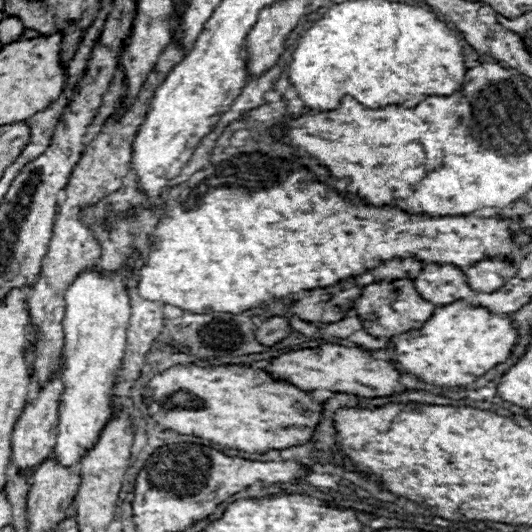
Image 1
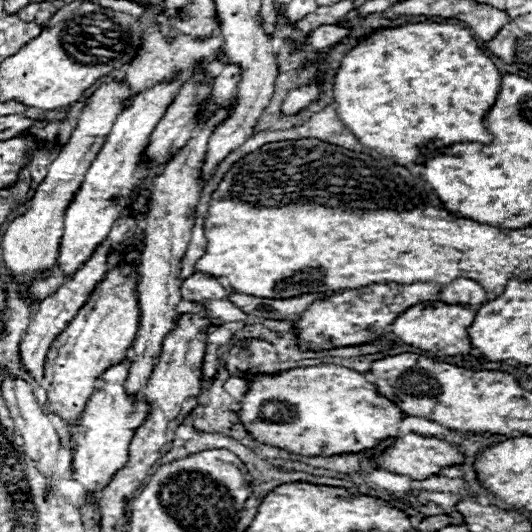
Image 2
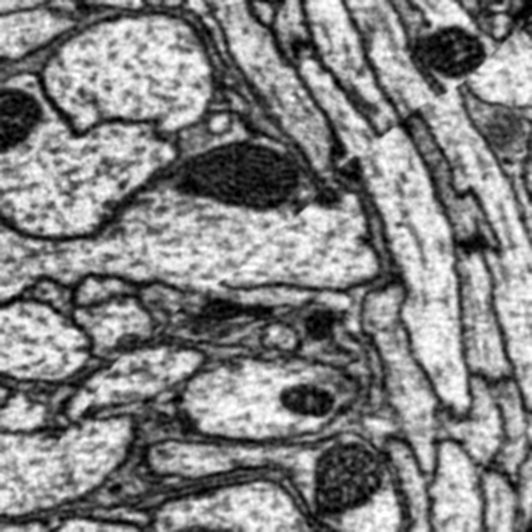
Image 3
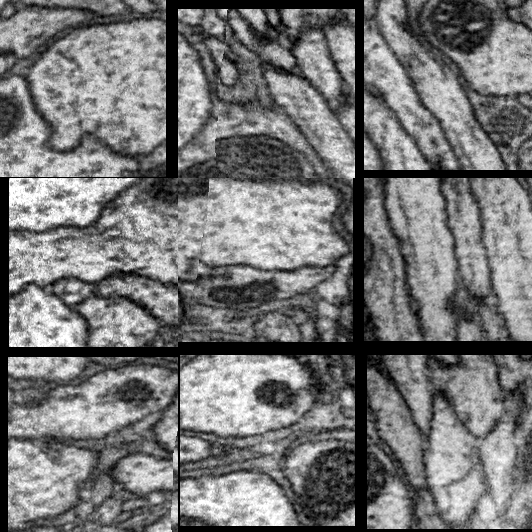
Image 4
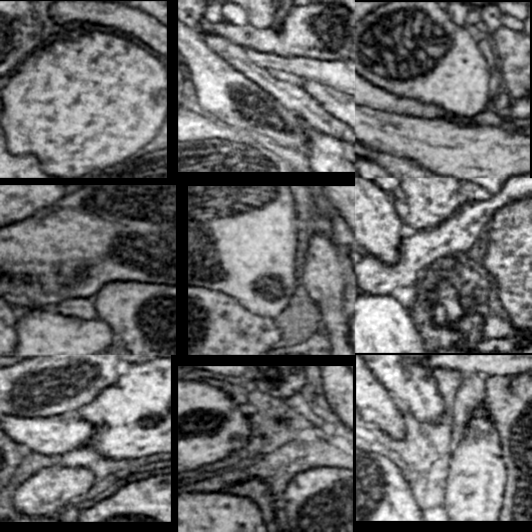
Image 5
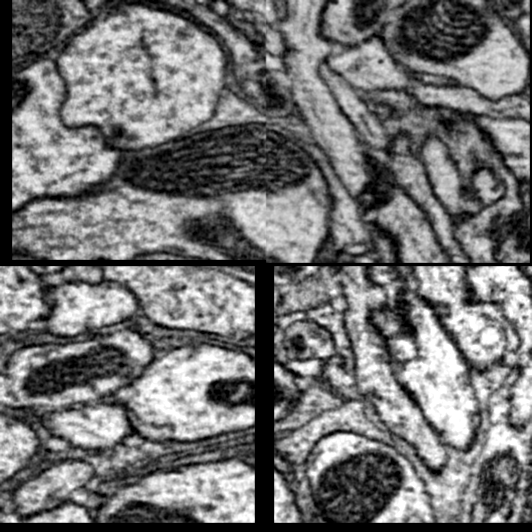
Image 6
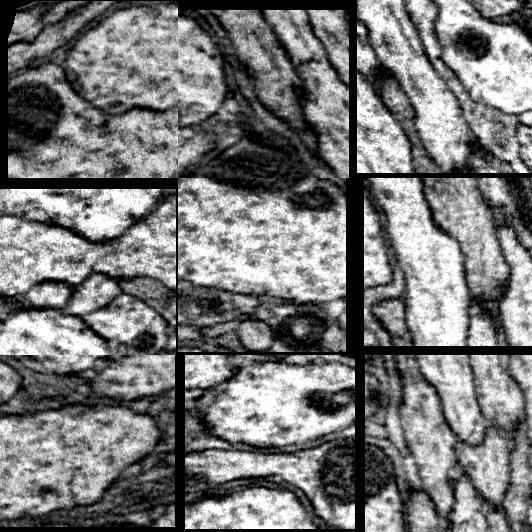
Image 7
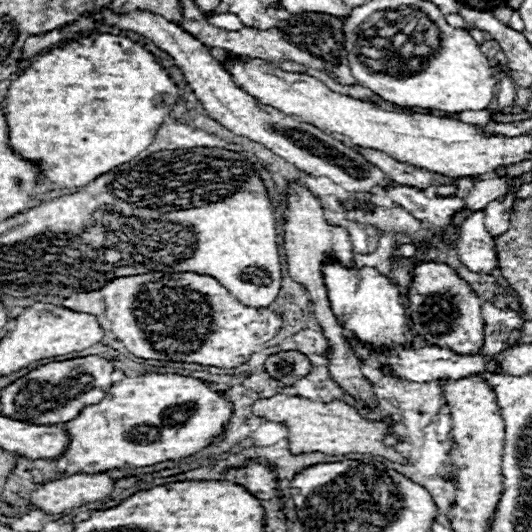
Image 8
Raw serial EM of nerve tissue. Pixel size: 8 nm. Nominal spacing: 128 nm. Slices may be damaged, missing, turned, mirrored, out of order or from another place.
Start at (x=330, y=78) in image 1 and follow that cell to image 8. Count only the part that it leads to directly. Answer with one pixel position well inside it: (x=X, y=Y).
(x=90, y=106)

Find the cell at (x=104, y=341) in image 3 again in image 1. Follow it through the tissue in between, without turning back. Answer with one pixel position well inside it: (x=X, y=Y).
(x=384, y=309)

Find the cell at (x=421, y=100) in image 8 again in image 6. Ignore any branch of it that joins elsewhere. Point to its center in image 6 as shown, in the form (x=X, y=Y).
(x=499, y=66)

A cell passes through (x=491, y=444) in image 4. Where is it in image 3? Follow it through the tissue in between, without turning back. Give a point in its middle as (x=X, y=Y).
(x=501, y=500)

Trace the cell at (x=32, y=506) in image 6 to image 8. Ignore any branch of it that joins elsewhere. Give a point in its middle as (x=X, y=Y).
(x=58, y=497)

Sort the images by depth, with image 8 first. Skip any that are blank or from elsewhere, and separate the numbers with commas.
8, 5, 6, 2, 4, 3, 7, 1

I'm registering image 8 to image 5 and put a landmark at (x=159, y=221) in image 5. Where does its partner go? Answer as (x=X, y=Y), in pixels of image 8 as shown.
(x=161, y=213)

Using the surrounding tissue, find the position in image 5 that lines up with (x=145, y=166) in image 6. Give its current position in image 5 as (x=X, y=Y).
(x=109, y=194)

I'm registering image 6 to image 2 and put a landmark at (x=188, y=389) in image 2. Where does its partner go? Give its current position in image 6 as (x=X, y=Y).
(x=368, y=370)

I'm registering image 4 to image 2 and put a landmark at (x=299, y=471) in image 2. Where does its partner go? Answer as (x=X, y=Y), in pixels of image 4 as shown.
(x=235, y=456)

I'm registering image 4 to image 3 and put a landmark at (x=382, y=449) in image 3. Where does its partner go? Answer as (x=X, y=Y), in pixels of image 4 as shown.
(x=387, y=444)

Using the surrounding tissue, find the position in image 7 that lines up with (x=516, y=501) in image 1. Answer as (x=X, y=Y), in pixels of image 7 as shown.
(x=12, y=496)

